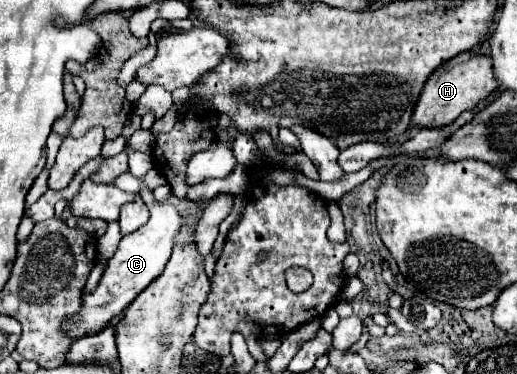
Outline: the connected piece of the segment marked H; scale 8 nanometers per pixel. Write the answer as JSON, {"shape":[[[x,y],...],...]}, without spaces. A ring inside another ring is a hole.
{"shape":[[[460,53],[440,65],[424,83],[422,93],[414,105],[410,127],[440,127],[450,125],[462,111],[474,109],[480,99],[494,91],[494,77],[490,71],[490,55]]]}

